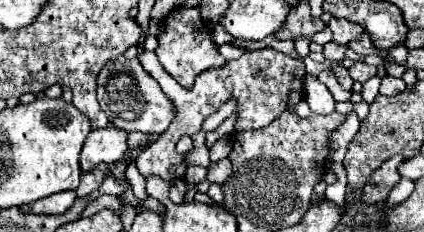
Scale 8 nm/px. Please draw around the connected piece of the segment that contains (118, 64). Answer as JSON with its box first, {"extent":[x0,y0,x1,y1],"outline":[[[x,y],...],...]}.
{"extent":[98,59,174,135],"outline":[[[138,59],[124,61],[108,61],[98,75],[98,103],[102,111],[106,111],[110,123],[126,131],[142,131],[142,133],[156,133],[160,135],[166,131],[170,121],[174,119],[174,105],[170,99],[160,91],[158,81],[148,75]]]}

